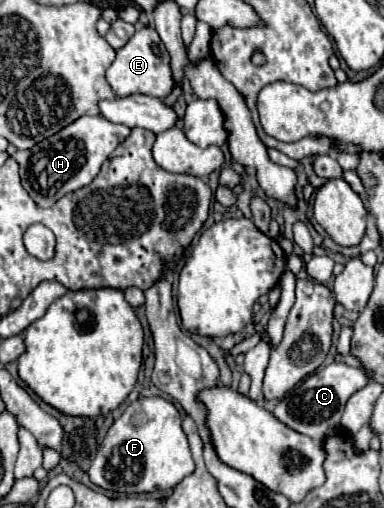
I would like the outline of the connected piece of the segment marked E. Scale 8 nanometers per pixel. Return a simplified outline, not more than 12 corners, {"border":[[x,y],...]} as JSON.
{"border":[[145,26],[117,50],[117,98],[173,92],[169,52]]}

